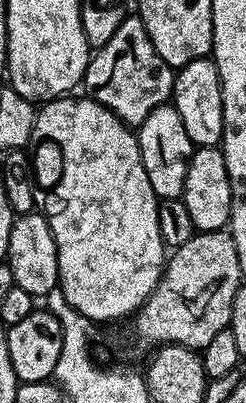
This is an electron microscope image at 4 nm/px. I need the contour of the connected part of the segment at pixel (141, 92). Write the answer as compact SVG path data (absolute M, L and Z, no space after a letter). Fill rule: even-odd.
M126 16L115 28L115 36L107 40L90 57L89 67L85 70L83 90L90 98L94 98L103 108L112 112L120 122L130 128L136 128L155 112L155 108L166 105L173 96L174 67L168 66L155 52L155 44L151 44L151 36L147 36L147 28L140 16Z

